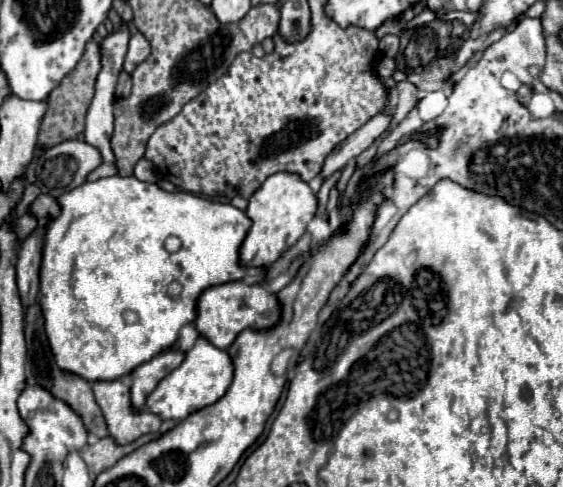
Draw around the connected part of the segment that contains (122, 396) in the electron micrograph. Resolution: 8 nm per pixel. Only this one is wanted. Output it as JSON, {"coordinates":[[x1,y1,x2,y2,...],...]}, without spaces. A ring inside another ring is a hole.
{"coordinates":[[123,378,93,382,93,392,107,420,109,434,117,440,117,444,129,444,143,434,161,430,163,420,153,412,145,410,141,414,133,414,129,386]]}

